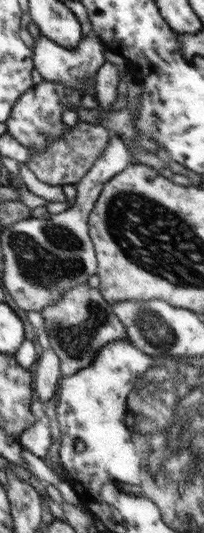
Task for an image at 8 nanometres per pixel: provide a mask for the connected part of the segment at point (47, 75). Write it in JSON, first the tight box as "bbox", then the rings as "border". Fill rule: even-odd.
{"bbox":[33,33,108,88],"border":[[[92,33],[84,37],[79,42],[79,46],[72,48],[72,50],[61,47],[40,34],[34,39],[33,66],[42,75],[44,81],[62,82],[71,88],[85,88],[87,84],[94,82],[97,70],[105,64],[104,52],[106,49],[108,48],[106,48],[104,41]]]}

